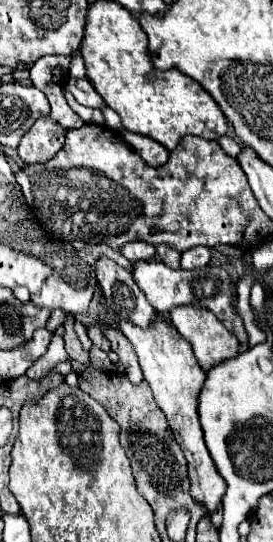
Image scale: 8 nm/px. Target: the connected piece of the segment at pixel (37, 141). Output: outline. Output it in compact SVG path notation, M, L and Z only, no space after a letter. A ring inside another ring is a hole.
M38 118L16 148L26 164L44 164L64 146L66 130L52 118Z

